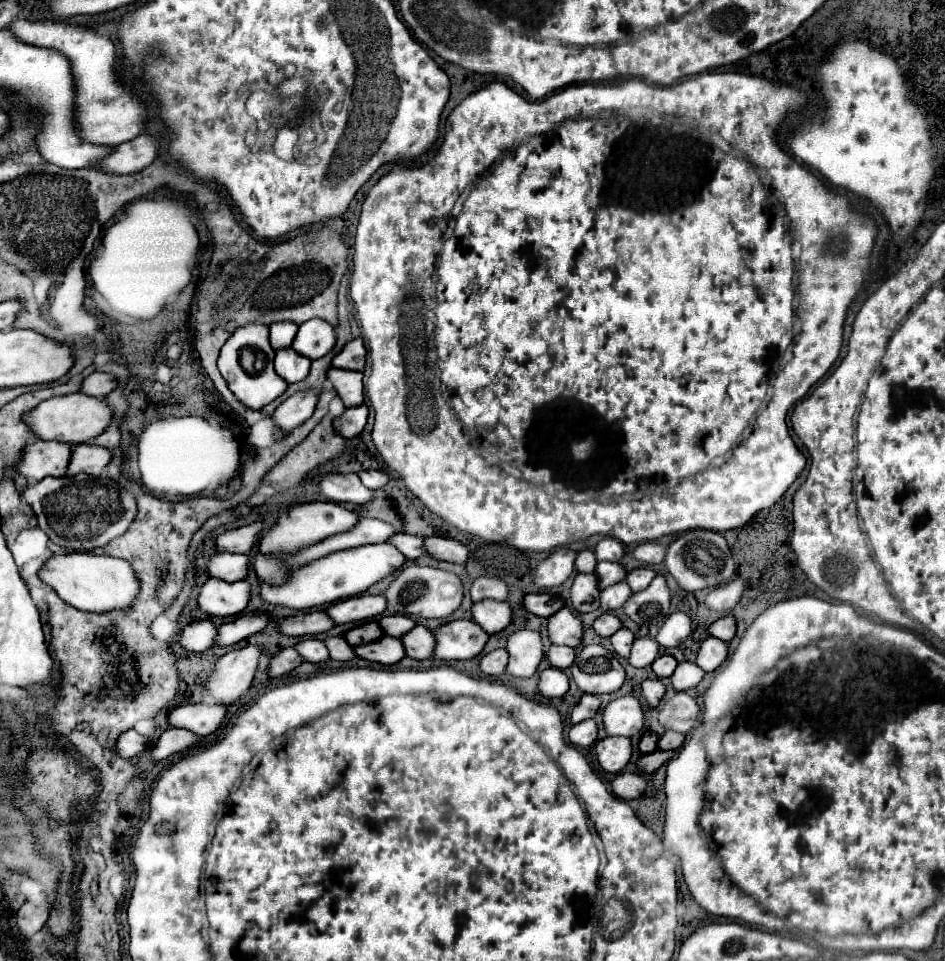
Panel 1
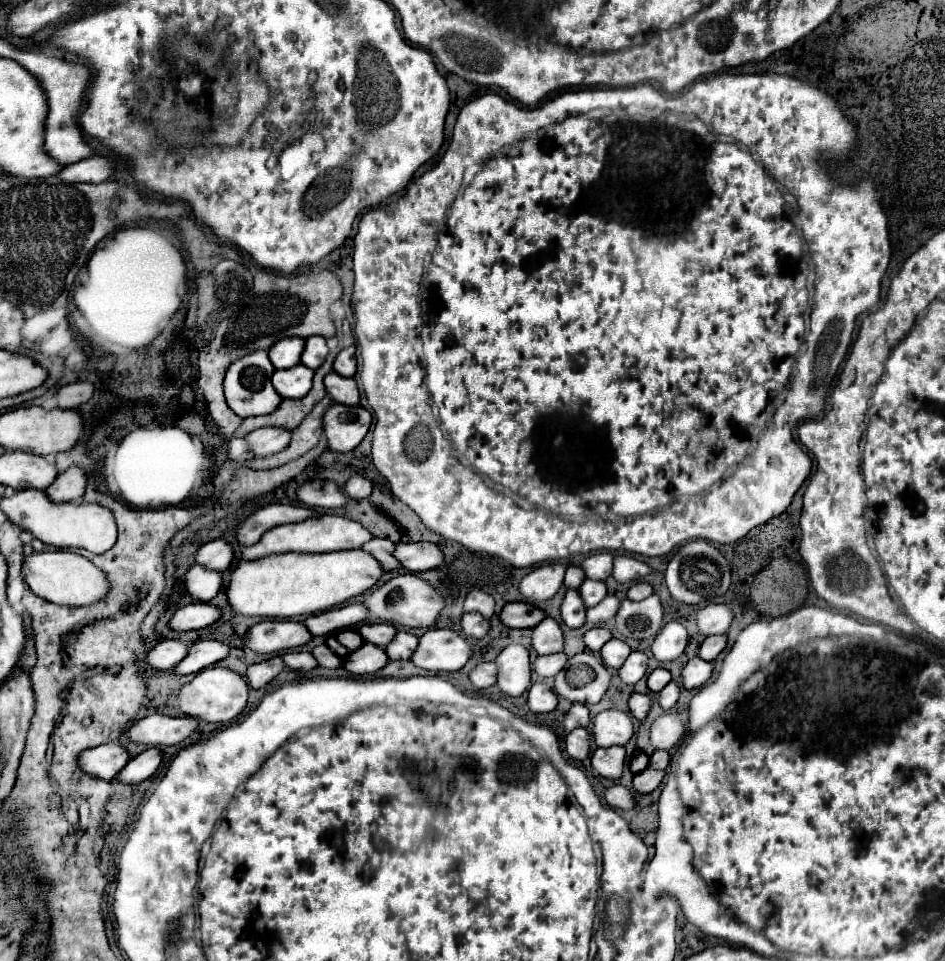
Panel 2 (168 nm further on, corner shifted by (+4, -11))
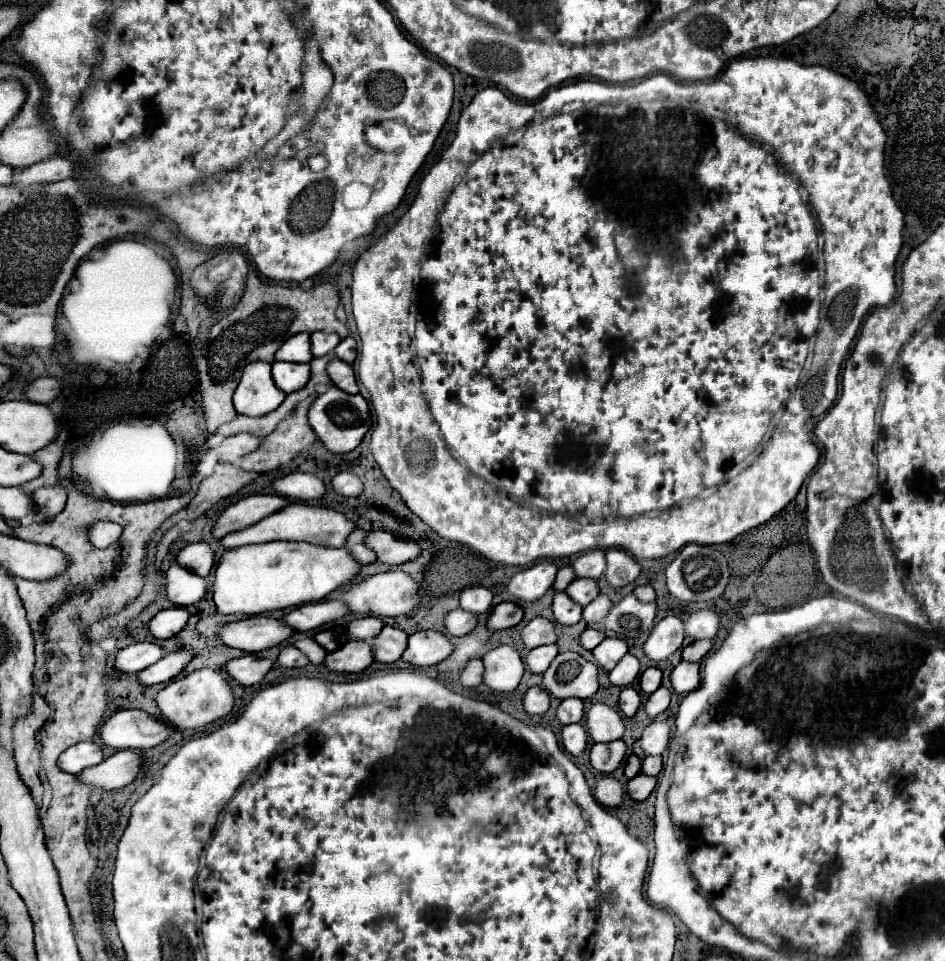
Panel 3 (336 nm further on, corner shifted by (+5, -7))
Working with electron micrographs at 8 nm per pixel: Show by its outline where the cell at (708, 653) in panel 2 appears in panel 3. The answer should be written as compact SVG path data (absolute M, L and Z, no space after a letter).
M714 639L694 641L694 643L690 643L688 647L684 647L682 659L684 659L684 661L696 661L696 663L700 663L700 661L708 655L708 651L712 649L712 645L714 645Z

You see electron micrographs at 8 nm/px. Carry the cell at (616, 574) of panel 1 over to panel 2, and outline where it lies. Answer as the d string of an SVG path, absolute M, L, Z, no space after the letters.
M585 579L583 585L579 587L579 595L583 599L583 603L587 607L597 605L605 595L607 595L607 587L603 581L593 581L593 579Z

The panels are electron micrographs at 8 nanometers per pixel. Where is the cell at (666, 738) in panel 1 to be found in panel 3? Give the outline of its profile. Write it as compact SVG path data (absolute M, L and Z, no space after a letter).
M646 757L642 761L642 773L656 777L660 771L662 771L662 757Z

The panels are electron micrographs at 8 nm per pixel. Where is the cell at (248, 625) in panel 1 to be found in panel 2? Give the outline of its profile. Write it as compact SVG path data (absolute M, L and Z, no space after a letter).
M205 639L205 641L197 641L189 647L187 651L187 657L173 669L175 675L191 675L191 673L197 673L201 669L207 669L209 665L225 659L229 653L229 647L221 641L211 641L211 639Z

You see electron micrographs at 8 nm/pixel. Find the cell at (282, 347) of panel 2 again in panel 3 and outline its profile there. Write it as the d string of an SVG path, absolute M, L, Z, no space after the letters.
M298 333L282 343L276 351L276 361L290 361L290 363L308 363L312 361L310 353L310 335Z

